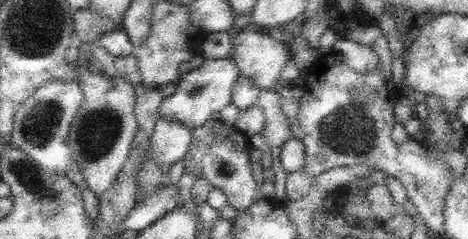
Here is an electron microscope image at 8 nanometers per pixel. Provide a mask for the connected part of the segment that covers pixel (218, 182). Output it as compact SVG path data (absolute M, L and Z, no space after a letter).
M208 119L202 125L193 127L190 148L184 155L184 169L197 177L207 179L213 189L219 189L227 197L227 205L244 211L257 197L257 183L250 169L250 153L252 150L250 137L236 125L228 124L219 119Z

